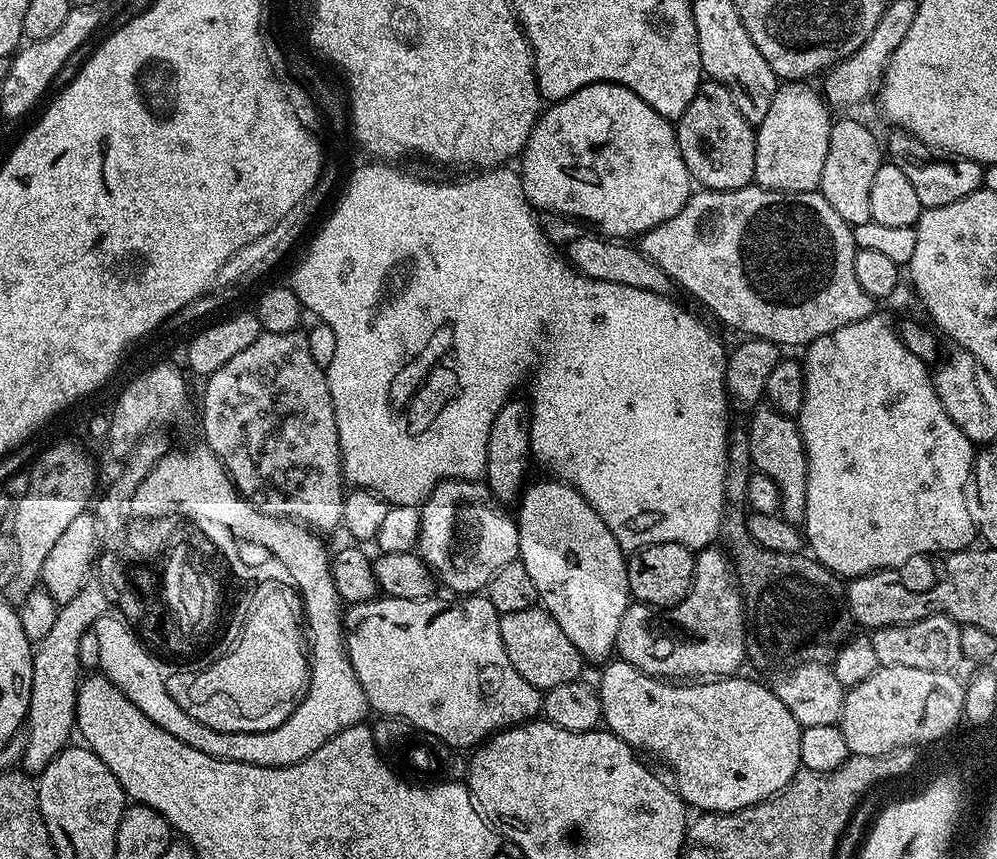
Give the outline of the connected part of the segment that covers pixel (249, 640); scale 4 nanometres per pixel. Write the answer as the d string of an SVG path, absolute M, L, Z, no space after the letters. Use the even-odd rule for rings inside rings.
M279 588L260 592L254 610L243 617L243 628L233 647L203 671L187 677L188 689L182 695L182 703L190 718L219 732L269 732L282 726L282 722L294 714L308 689L310 654L300 652L299 635L302 631L302 614L295 611L291 593Z

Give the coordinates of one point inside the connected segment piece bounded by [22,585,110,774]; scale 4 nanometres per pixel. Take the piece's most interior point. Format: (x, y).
(56, 672)

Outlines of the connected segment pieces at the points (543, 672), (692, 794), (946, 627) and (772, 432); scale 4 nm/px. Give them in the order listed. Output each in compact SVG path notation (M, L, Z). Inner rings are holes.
M543 607L503 613L500 629L502 646L506 646L506 658L510 658L510 666L514 666L514 670L518 670L518 674L522 674L530 686L549 690L575 681L580 676L580 652L574 650L574 642L562 634L562 626L558 626L558 622L554 622L554 618Z
M619 658L605 663L602 671L598 695L603 727L634 750L657 756L672 771L671 783L689 809L705 813L737 812L739 808L749 808L778 795L802 767L800 723L790 710L786 710L786 706L782 706L769 685L767 688L756 680L741 678L673 682L667 678L647 676Z
M927 616L913 624L896 624L893 628L877 628L870 639L874 654L878 654L881 666L910 666L914 670L934 670L935 672L952 672L958 660L964 658L962 650L961 625L949 616Z
M760 406L751 413L752 421L746 424L750 438L752 467L762 474L770 474L780 492L779 515L791 524L799 525L806 514L806 478L808 459L800 437L800 425L791 416L783 416L771 406Z

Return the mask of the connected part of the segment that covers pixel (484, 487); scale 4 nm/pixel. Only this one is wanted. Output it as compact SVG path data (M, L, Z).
M443 480L441 484L424 499L423 504L419 505L422 526L420 527L420 537L416 543L418 554L423 558L424 565L428 568L428 571L432 573L433 577L435 577L439 583L441 580L441 582L452 591L452 594L483 593L494 578L494 574L498 574L498 570L502 570L502 566L507 566L509 562L514 562L518 559L520 554L520 539L518 538L516 517L511 511L508 513L504 508L507 507L496 499L496 495L489 490L487 483L481 482L480 480Z

